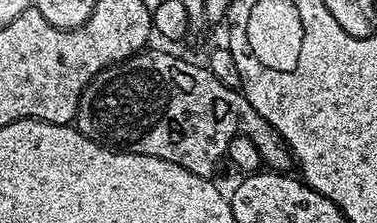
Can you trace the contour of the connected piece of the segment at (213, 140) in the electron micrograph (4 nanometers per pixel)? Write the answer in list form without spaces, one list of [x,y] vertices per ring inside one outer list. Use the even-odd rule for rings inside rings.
[[[144,48],[132,58],[97,72],[97,76],[93,76],[91,83],[81,92],[73,125],[100,146],[169,160],[169,164],[177,164],[202,178],[211,178],[215,165],[224,161],[229,140],[236,138],[241,131],[241,115],[236,110],[223,108],[223,102],[215,98],[215,90],[221,82],[206,65],[194,66],[163,50],[151,49]]]

